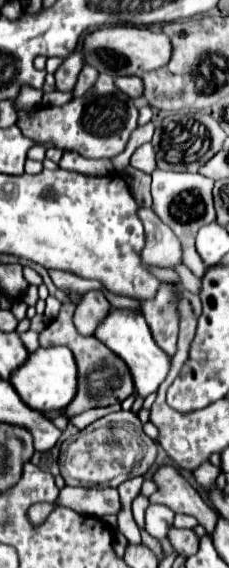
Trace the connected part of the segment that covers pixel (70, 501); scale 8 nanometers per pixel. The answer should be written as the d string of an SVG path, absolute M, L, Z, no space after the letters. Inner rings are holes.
M63 487L59 493L59 501L65 507L71 507L73 511L81 515L93 515L103 517L103 523L107 523L113 531L117 529L117 513L121 509L119 493L117 489L97 489L97 487Z

